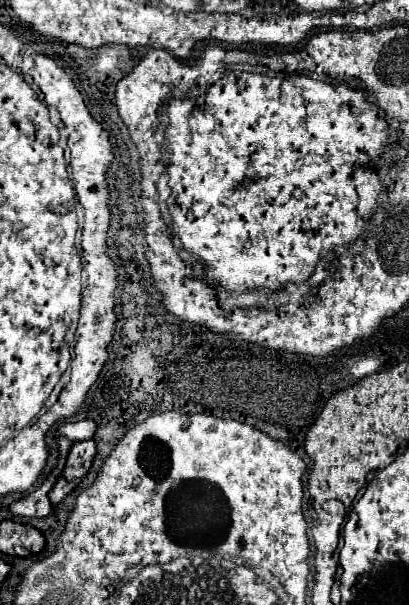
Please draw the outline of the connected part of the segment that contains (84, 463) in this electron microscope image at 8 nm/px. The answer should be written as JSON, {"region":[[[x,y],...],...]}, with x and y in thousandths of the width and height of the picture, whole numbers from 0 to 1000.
{"region":[[[205,727],[200,734],[181,734],[147,793],[122,810],[122,830],[132,836],[147,833],[156,826],[156,820],[166,820],[200,797],[200,790],[220,780],[230,754],[235,754],[230,727]]]}

